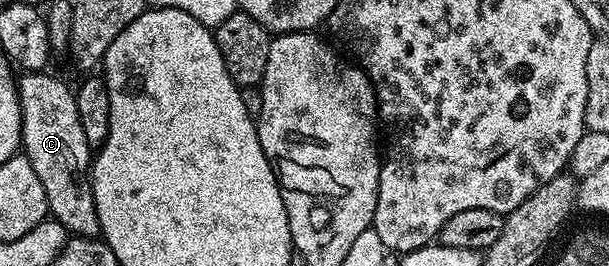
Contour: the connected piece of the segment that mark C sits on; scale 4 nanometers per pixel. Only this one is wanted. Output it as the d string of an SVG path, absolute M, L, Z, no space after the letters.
M42 70L18 76L23 118L21 151L29 165L33 165L37 177L41 177L50 218L56 219L72 236L95 237L99 235L99 222L89 174L93 149L85 141L81 117L77 117L75 91L67 88L57 76L47 74L46 70Z

